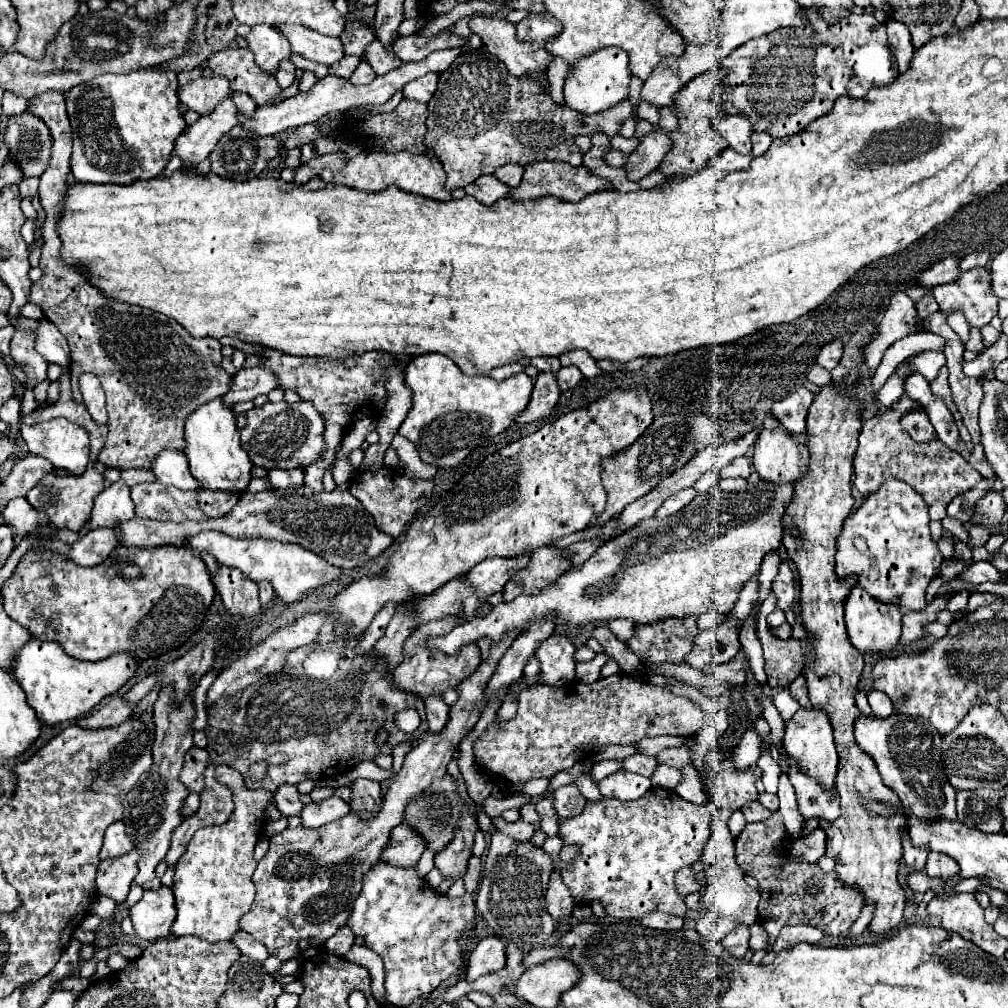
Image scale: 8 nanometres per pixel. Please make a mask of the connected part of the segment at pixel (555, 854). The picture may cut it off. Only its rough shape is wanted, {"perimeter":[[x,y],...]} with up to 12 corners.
{"perimeter":[[548,837],[542,846],[552,858],[552,872],[559,865],[559,853],[564,846],[558,837]]}

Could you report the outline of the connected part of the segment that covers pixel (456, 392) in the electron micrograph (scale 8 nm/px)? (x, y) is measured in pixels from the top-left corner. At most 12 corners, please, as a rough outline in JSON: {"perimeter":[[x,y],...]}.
{"perimeter":[[412,357],[398,433],[424,463],[460,465],[528,405],[526,373],[468,377]]}

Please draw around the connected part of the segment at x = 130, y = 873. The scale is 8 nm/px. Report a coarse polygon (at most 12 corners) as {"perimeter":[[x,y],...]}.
{"perimeter":[[140,851],[100,861],[96,891],[118,905],[128,897]]}

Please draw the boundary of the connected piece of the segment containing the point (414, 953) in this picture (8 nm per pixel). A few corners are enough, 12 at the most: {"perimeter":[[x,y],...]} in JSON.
{"perimeter":[[378,861],[348,925],[408,1007],[464,967],[474,897]]}

